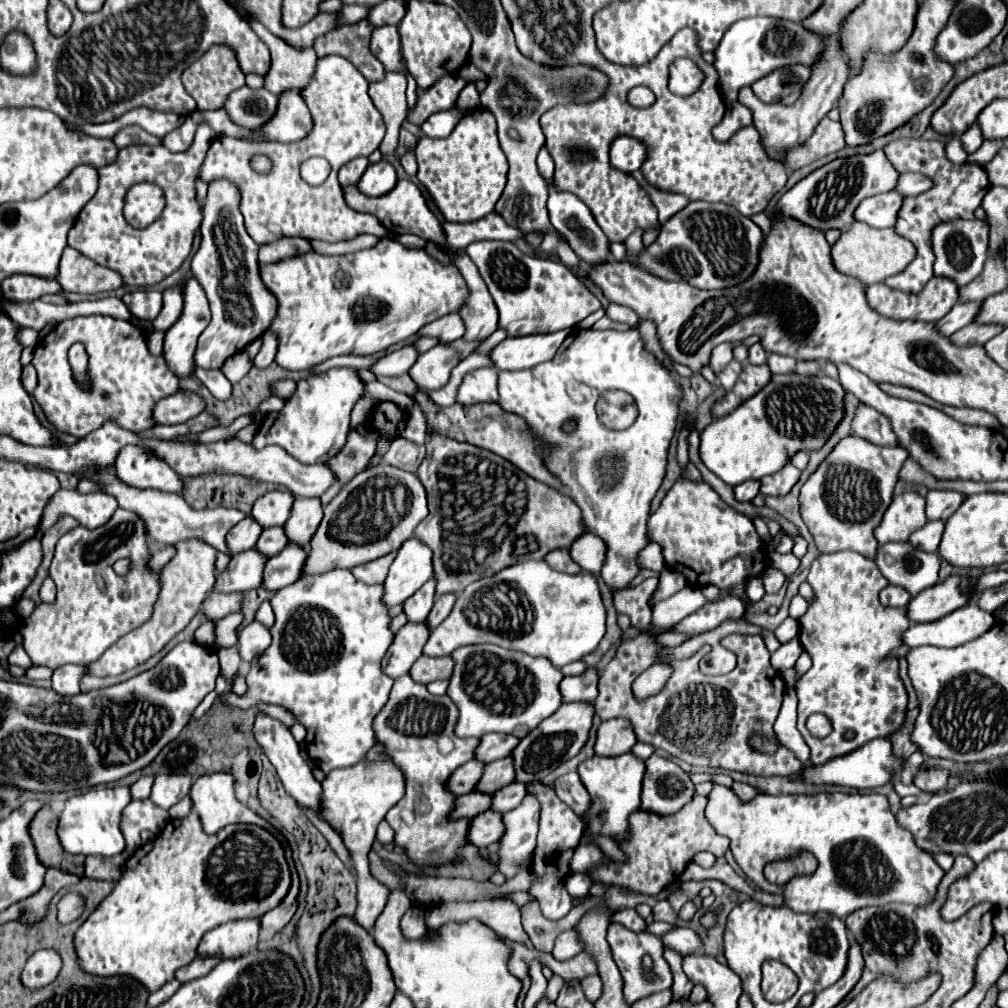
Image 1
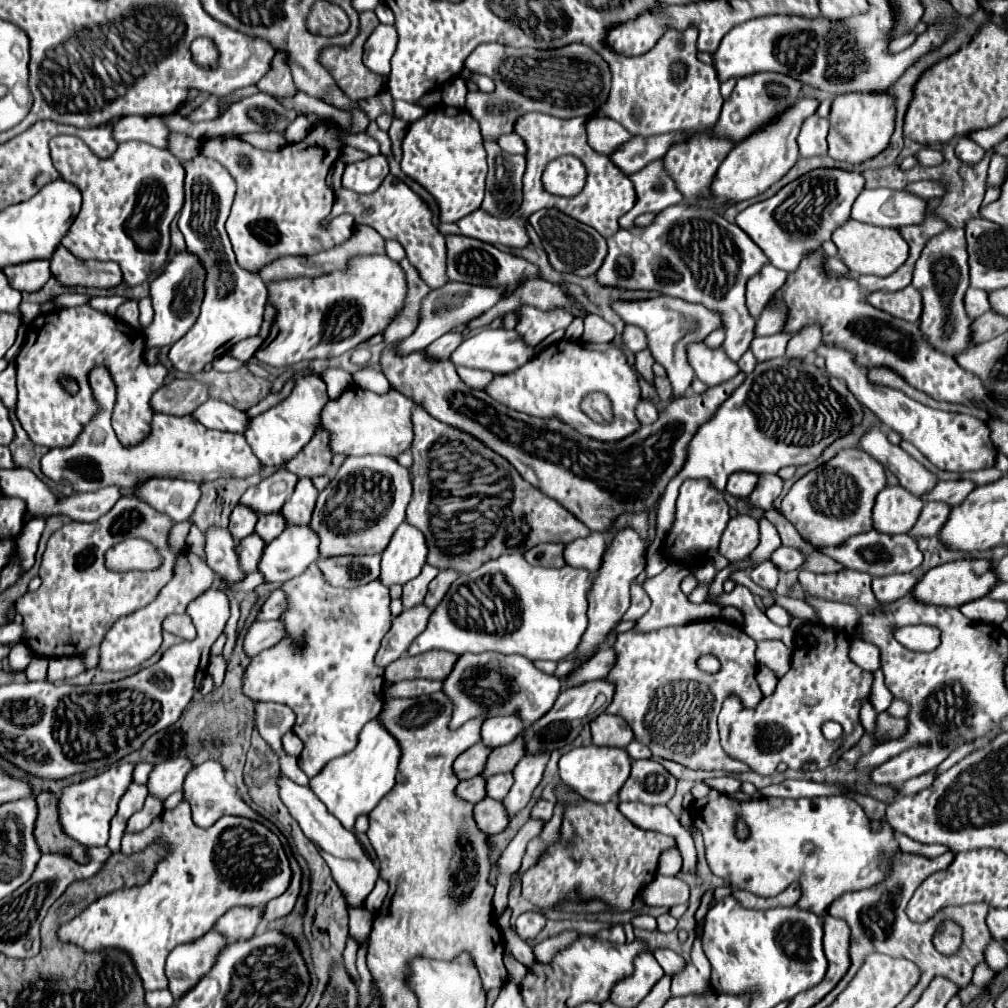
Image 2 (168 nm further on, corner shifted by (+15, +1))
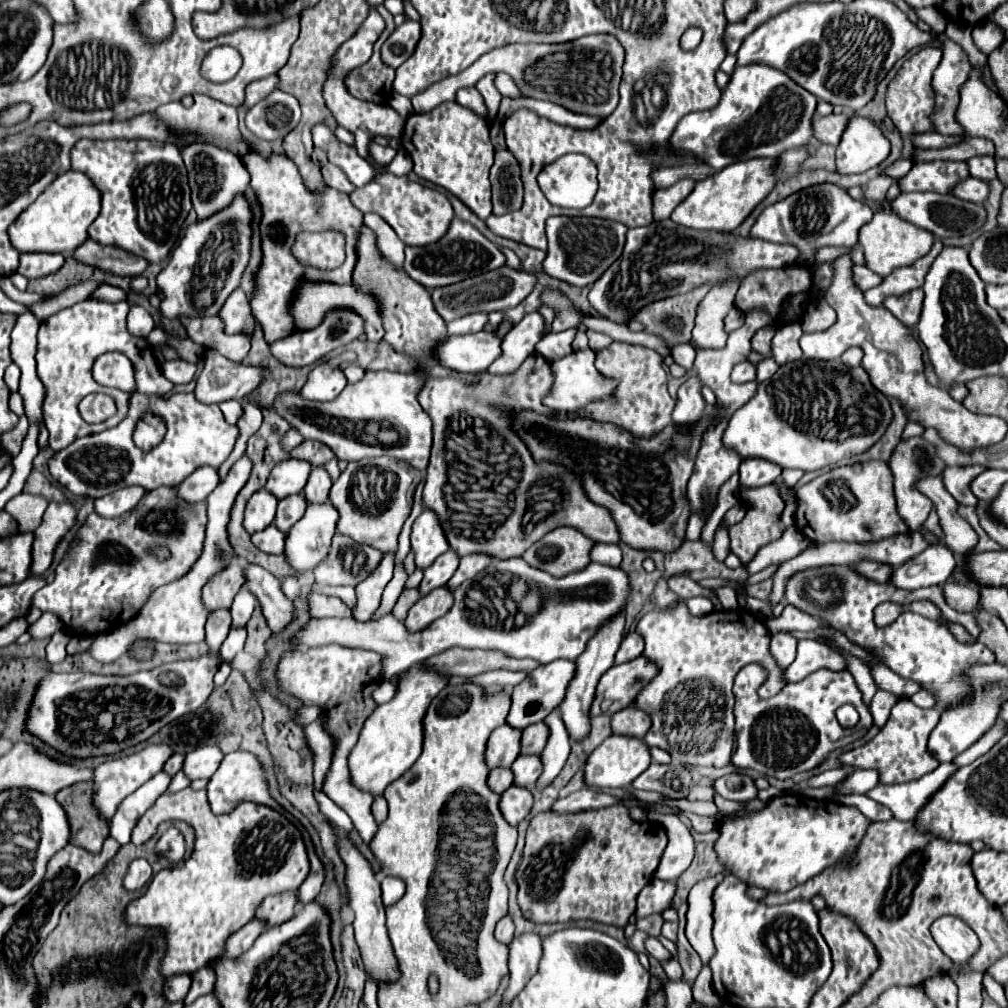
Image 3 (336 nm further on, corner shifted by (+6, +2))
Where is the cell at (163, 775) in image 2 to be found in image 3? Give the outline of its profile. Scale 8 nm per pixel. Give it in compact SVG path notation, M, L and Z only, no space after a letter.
M200 747L196 751L186 753L182 771L190 781L194 779L210 779L214 769L218 769L218 761L222 761L222 753L218 747Z

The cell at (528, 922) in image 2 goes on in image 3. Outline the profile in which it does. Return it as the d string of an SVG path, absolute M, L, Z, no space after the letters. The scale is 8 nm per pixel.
M522 933L510 943L510 987L504 993L504 1001L510 1003L514 995L522 991L526 981L536 973L542 957L542 937L538 933Z

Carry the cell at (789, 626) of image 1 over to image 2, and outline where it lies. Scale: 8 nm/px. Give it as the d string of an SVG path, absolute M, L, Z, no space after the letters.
M777 640L757 642L757 662L783 676L791 666L791 650Z

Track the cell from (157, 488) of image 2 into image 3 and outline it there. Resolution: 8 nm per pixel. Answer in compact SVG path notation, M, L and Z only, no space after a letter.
M210 467L196 469L190 477L186 477L178 487L176 493L186 503L202 503L218 485L218 471Z

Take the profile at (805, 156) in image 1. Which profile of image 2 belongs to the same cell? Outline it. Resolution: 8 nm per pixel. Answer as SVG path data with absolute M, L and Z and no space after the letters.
M813 114L803 122L801 132L797 136L799 154L803 158L811 156L825 156L827 154L827 132L829 132L829 120L821 118L819 114Z

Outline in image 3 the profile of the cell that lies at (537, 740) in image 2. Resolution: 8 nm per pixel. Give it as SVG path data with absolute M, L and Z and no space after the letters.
M636 657L634 661L610 667L596 687L596 697L588 715L614 715L616 711L628 707L642 685L646 685L646 681L654 677L654 673L654 665L650 665L650 661L646 661L644 657Z

